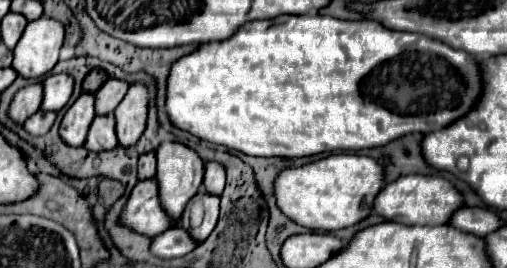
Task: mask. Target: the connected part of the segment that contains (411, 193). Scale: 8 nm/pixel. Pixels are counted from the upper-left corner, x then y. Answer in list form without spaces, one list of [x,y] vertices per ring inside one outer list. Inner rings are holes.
[[[402,176],[378,192],[374,198],[372,210],[392,222],[400,222],[406,226],[436,226],[436,224],[446,224],[456,208],[462,206],[462,196],[458,190],[444,178],[432,178],[432,176]]]

